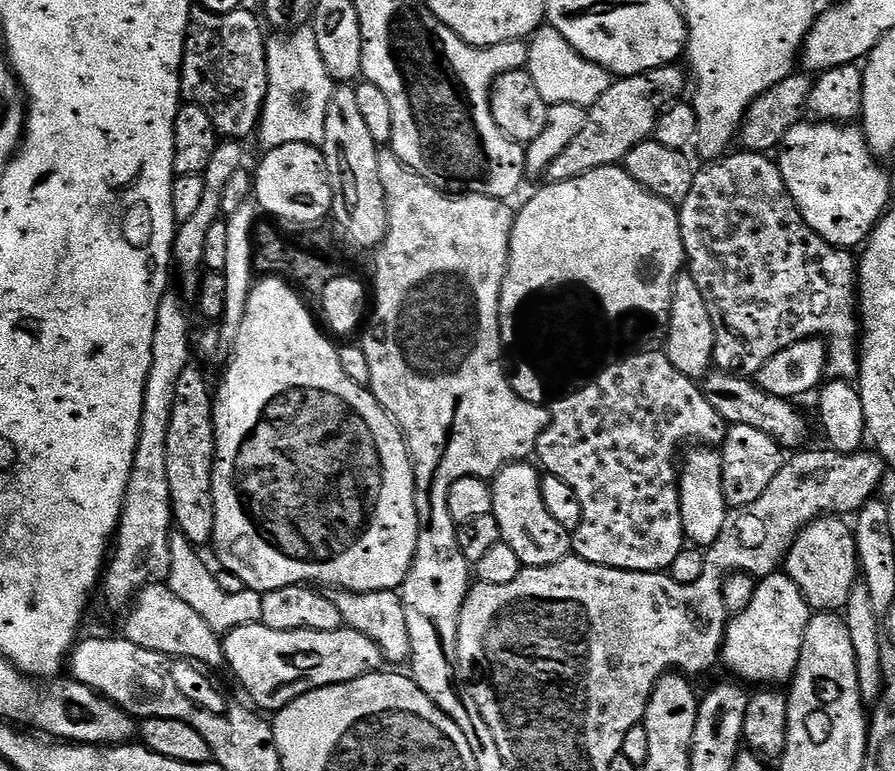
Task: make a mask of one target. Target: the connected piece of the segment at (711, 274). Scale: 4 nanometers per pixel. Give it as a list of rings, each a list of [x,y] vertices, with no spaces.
[[[736,150],[703,167],[678,211],[686,271],[698,282],[698,290],[706,298],[706,310],[710,310],[710,322],[714,322],[715,367],[729,376],[752,378],[778,350],[809,338],[826,338],[827,375],[833,380],[855,381],[860,375],[857,257],[851,251],[830,246],[806,226],[775,159]]]

